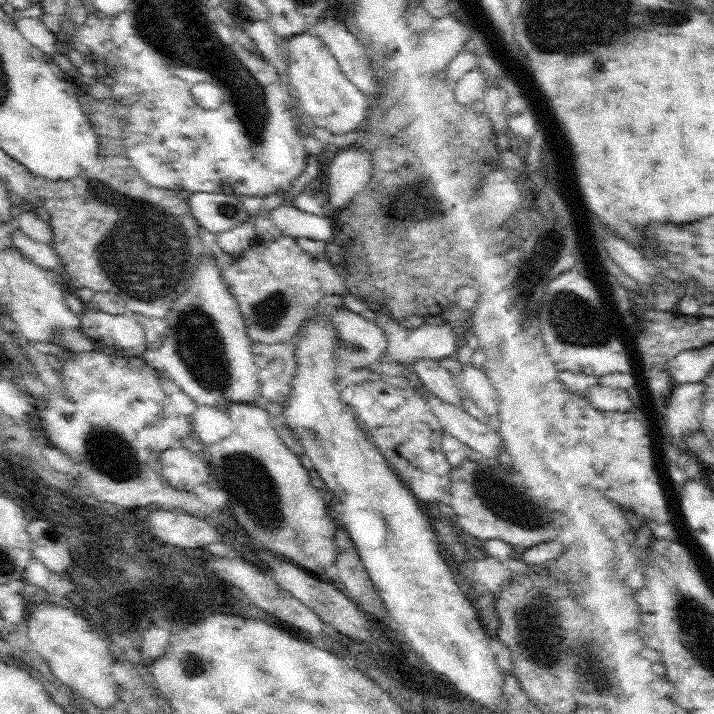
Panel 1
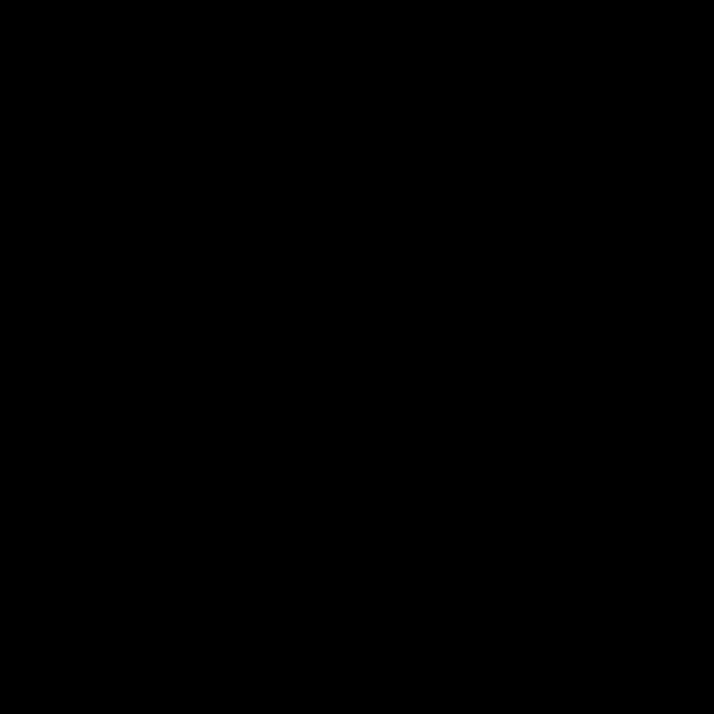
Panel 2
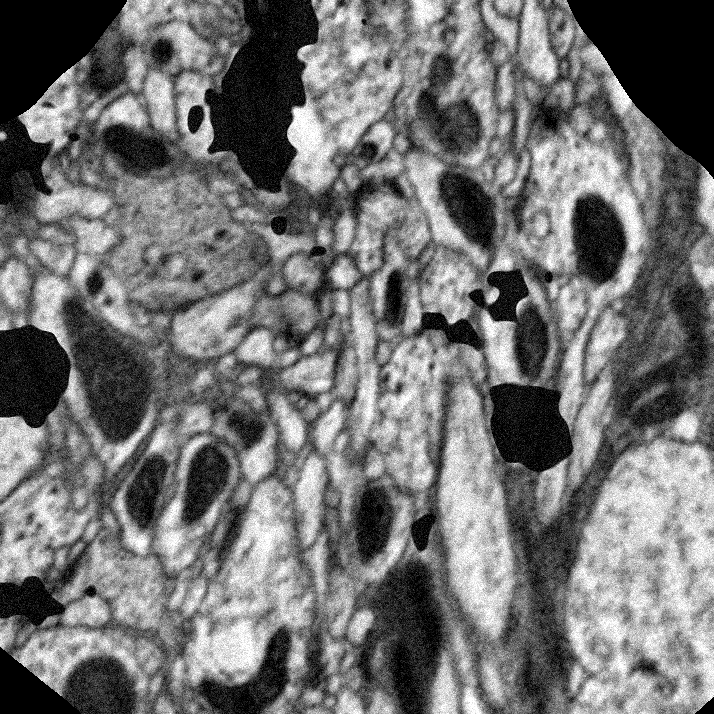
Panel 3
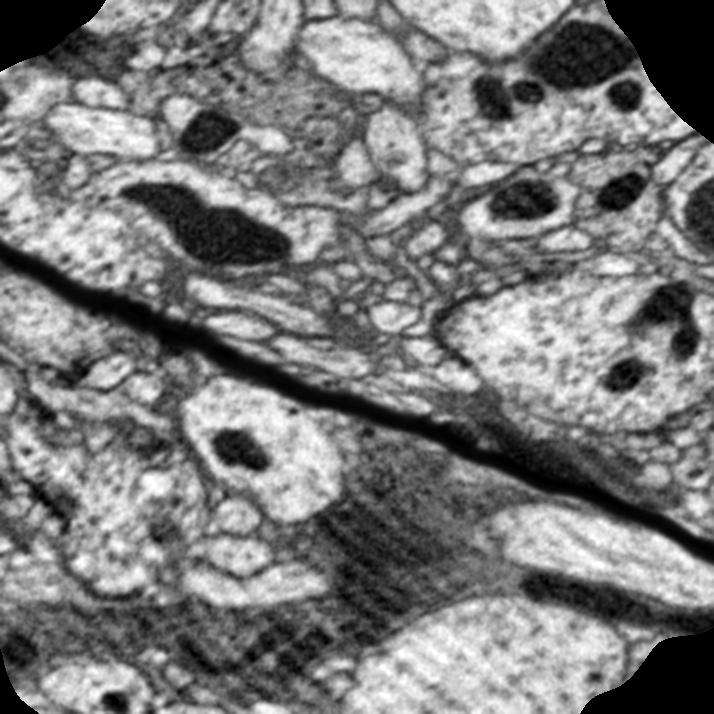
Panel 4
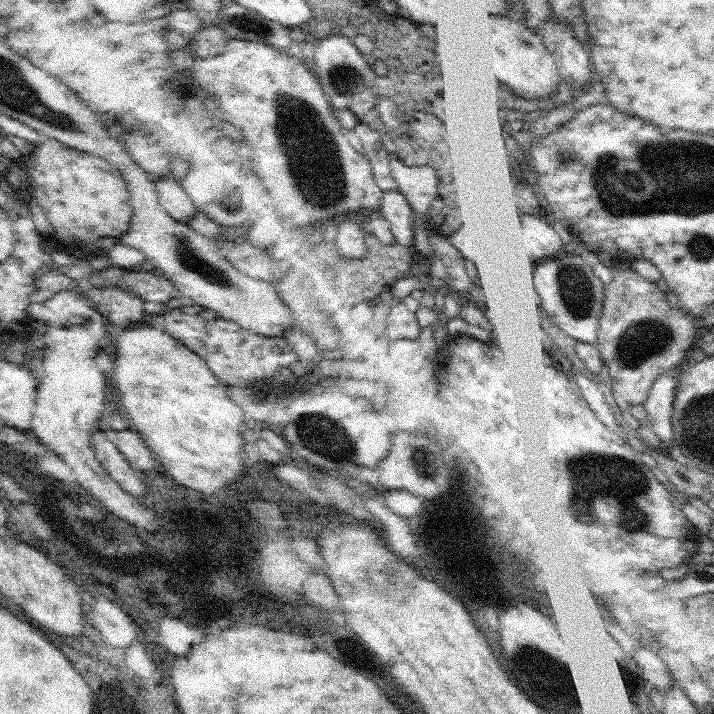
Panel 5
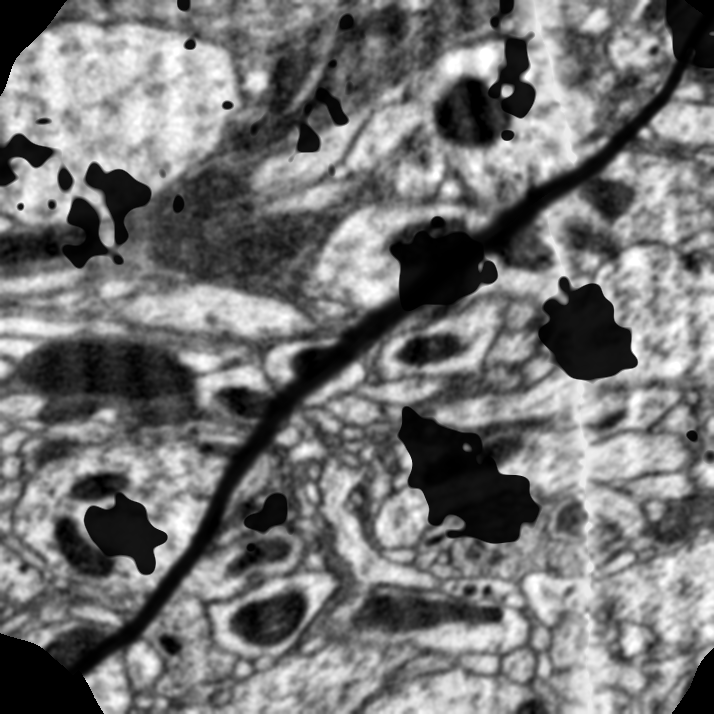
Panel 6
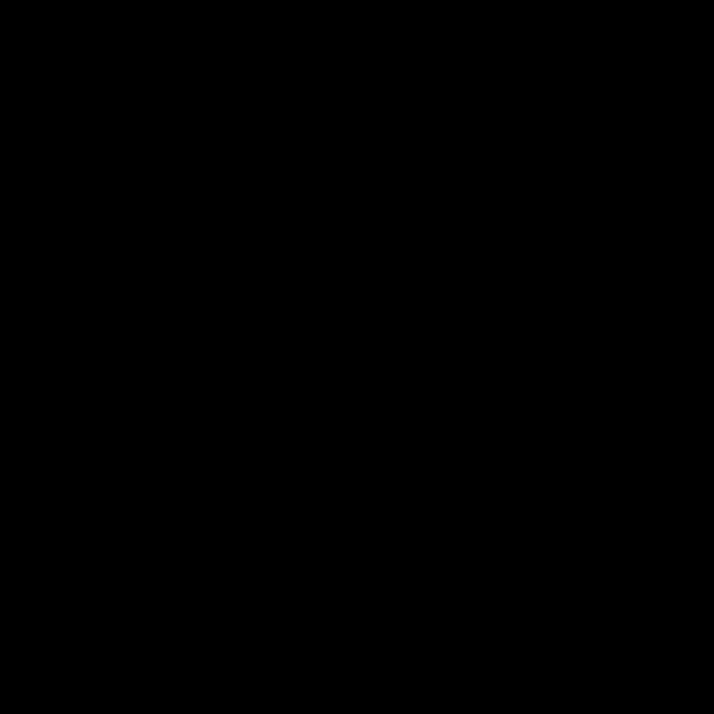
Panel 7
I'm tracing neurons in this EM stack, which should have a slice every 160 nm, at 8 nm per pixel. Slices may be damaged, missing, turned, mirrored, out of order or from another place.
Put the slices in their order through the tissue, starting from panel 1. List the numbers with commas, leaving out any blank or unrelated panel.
1, 3, 6, 4, 5

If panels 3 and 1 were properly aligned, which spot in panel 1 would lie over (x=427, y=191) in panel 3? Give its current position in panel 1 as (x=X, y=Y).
(x=216, y=278)

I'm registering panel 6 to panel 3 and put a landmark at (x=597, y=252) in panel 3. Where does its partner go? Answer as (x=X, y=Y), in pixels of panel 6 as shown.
(x=449, y=115)

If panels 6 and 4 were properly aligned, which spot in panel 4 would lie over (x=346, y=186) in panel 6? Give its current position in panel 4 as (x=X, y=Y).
(x=296, y=547)

